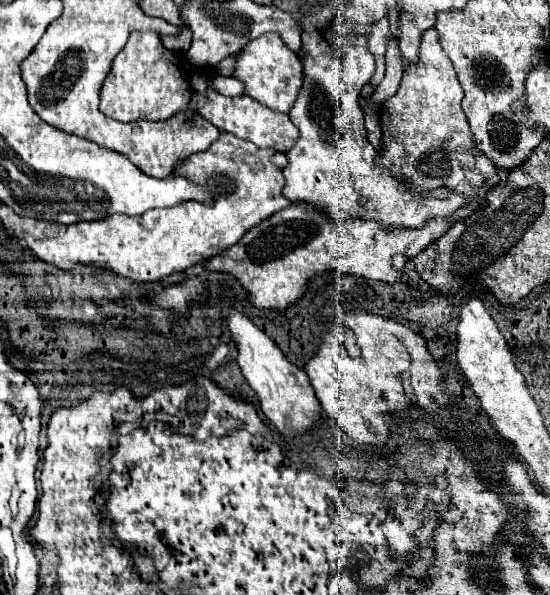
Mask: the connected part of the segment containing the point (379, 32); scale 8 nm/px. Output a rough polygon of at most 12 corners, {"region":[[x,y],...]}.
{"region":[[388,17],[376,21],[368,33],[368,49],[376,59],[372,85],[384,77]]}

